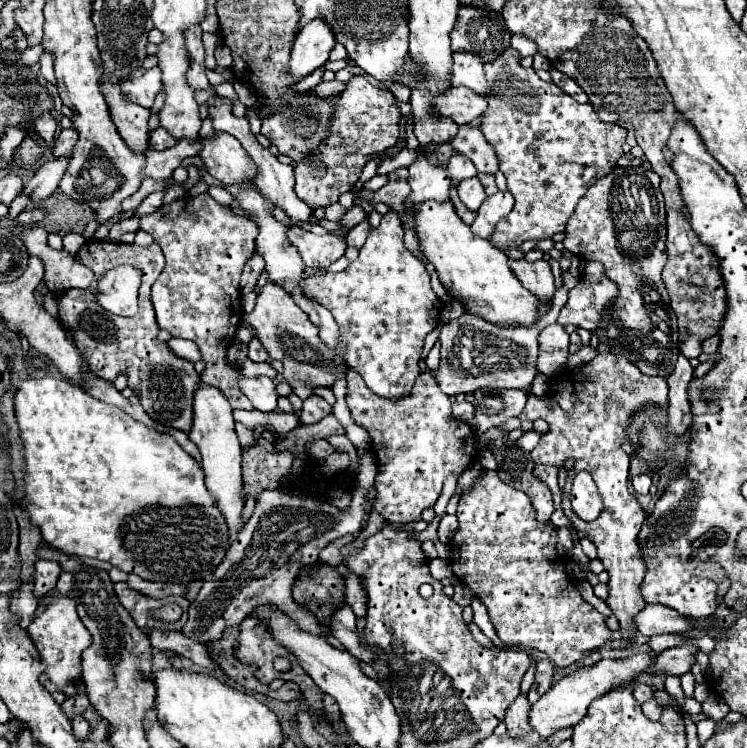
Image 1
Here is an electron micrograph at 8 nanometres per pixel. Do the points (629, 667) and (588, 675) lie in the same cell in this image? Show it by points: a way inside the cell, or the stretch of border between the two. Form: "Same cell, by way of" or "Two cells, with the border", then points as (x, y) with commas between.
Same cell, by way of (614, 668)

